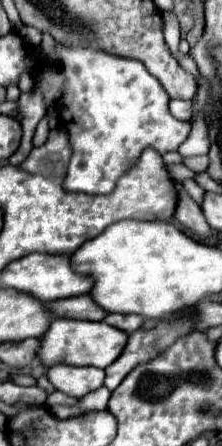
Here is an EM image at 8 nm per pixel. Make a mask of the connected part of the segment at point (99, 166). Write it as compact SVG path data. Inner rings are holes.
M57 46L57 54L67 76L59 108L73 148L63 184L69 192L109 194L117 178L135 164L147 146L165 154L177 150L187 138L191 124L169 114L169 96L141 62L111 58L101 50L65 50L65 46Z

